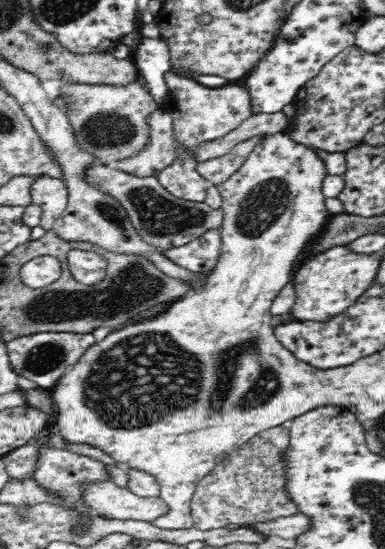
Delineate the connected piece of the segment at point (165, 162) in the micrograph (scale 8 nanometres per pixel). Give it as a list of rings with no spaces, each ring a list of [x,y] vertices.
[[[162,108],[148,116],[150,125],[149,146],[136,156],[122,158],[114,167],[134,176],[157,176],[162,168],[168,168],[174,160],[178,160],[177,147],[179,143],[174,137],[174,123],[172,115]]]

